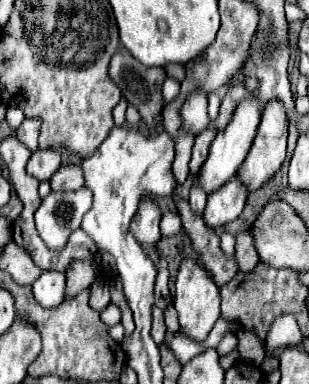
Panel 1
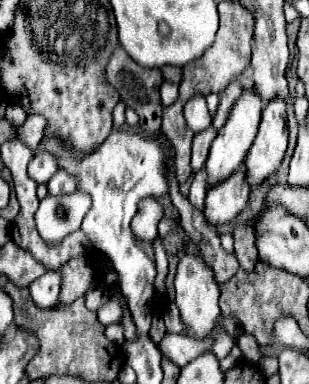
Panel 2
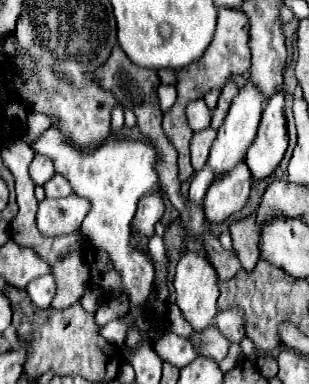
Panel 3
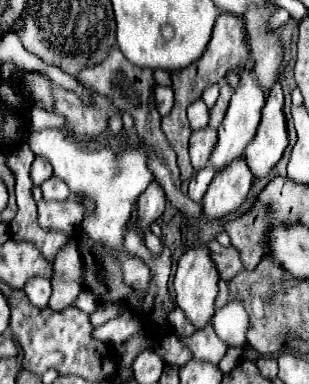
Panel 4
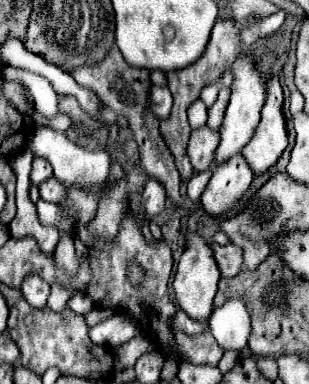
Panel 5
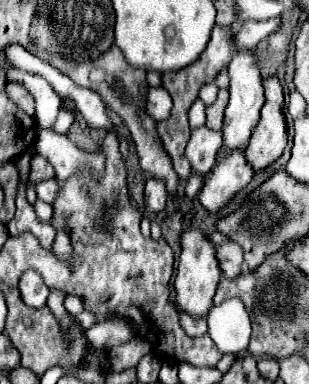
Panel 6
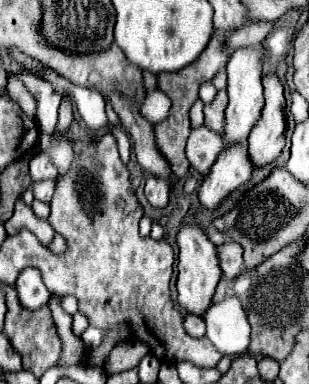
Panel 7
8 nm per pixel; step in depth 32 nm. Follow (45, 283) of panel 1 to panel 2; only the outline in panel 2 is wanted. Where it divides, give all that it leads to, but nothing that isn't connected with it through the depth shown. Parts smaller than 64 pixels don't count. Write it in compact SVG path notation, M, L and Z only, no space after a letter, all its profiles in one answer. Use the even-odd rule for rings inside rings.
M46 272L44 276L36 278L30 286L30 296L38 308L52 308L60 294L60 276L56 272Z

